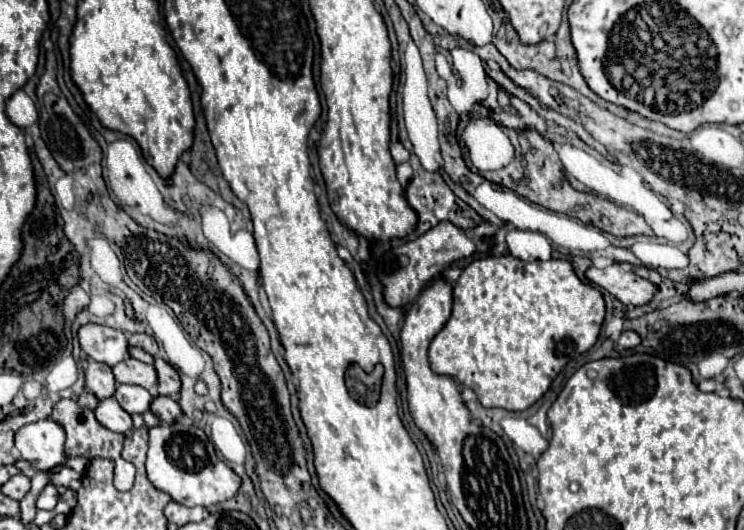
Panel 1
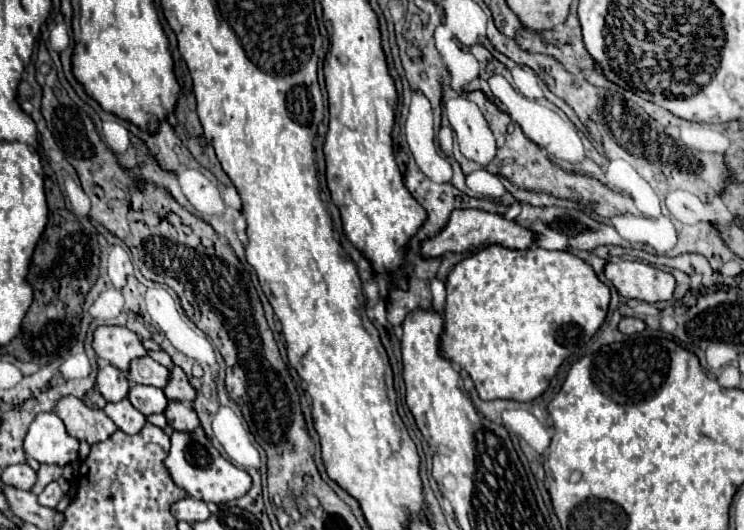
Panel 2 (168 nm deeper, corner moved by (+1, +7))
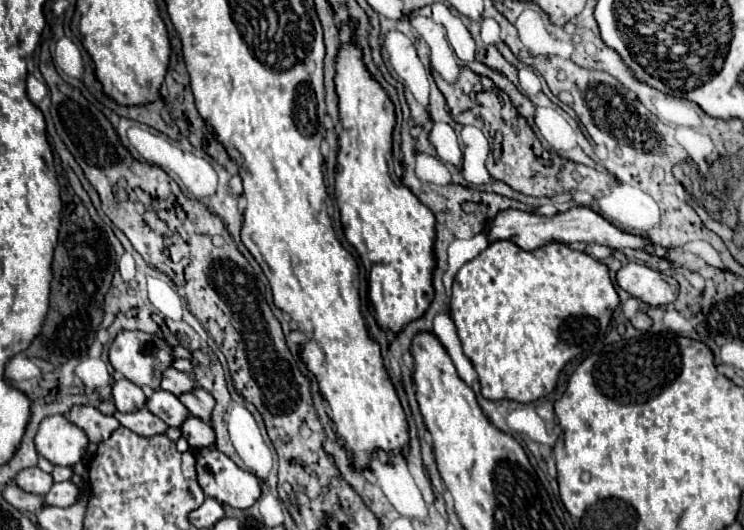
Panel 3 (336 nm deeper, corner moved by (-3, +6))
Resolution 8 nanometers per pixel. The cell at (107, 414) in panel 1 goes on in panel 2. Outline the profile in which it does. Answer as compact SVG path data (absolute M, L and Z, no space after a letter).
M123 398L119 402L109 402L105 406L105 414L117 424L119 430L123 430L127 434L139 432L145 424L145 416L139 410L135 410L127 398Z

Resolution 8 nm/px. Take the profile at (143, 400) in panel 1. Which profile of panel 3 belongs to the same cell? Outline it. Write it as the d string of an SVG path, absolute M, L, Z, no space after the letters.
M157 389L147 399L147 409L153 415L161 417L169 427L181 427L183 421L189 417L189 409L179 401L179 397L163 389Z

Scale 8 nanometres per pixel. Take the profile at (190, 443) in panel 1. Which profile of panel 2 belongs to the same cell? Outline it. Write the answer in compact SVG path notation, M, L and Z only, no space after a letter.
M199 426L195 432L179 432L175 430L171 434L171 450L165 458L165 466L173 478L173 482L183 488L191 498L203 500L203 502L227 502L241 498L251 488L251 476L243 470L233 466L229 460L225 460L219 450L211 444L211 440L205 436L203 428Z

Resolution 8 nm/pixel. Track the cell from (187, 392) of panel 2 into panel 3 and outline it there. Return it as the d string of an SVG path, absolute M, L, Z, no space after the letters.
M197 387L195 393L185 393L179 397L183 401L183 405L187 405L187 409L191 411L193 417L199 417L201 421L209 423L211 421L211 413L215 407L215 399L209 391Z

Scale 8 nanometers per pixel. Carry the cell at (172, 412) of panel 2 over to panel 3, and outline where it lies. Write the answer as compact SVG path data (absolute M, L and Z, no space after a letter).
M189 417L183 425L181 425L183 437L187 439L187 443L191 445L191 449L205 449L215 445L215 431L209 423L199 421L197 417Z

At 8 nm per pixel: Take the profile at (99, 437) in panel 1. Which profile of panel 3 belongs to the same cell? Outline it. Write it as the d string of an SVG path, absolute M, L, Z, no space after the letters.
M89 405L73 407L67 417L71 423L79 425L87 433L89 441L93 441L93 443L105 441L119 427L119 421L113 415L111 417L103 415L99 409L89 407Z

